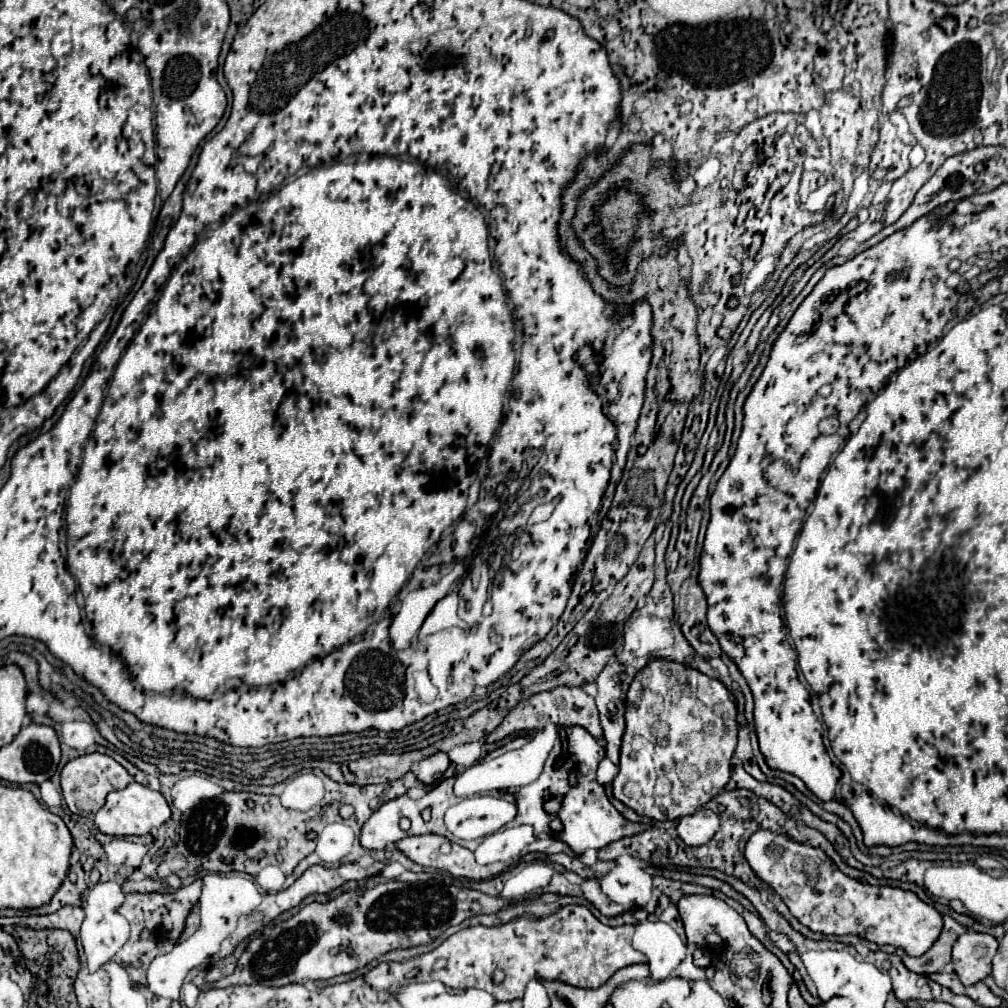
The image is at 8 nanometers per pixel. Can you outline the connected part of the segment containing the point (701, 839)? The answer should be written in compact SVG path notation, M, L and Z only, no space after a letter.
M699 808L699 812L683 816L677 824L679 838L689 846L707 844L717 830L719 830L719 816L707 808Z

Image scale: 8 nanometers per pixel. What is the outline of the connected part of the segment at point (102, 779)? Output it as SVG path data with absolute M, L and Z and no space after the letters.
M99 752L85 754L67 762L61 772L61 788L63 788L65 802L69 810L77 816L89 816L89 814L99 812L99 808L103 808L105 798L111 790L121 790L129 786L131 782L133 782L133 776L129 776L129 772L119 762Z

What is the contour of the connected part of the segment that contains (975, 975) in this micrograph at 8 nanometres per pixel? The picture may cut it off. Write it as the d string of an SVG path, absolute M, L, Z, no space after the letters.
M965 932L959 936L953 946L953 968L965 986L973 986L991 974L997 944L993 936L981 932Z

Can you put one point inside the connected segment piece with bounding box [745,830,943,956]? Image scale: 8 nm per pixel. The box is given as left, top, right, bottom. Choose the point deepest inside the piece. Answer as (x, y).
(817, 893)

